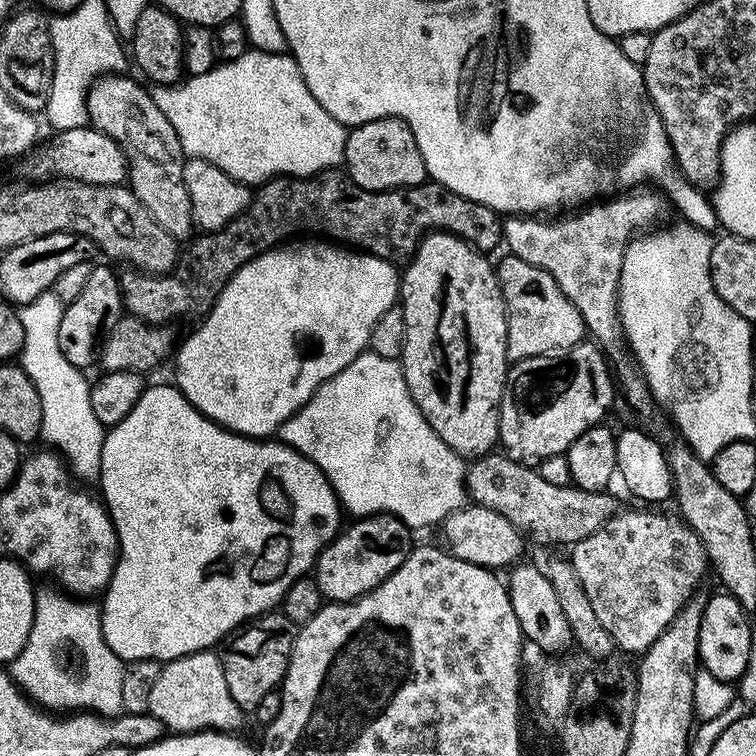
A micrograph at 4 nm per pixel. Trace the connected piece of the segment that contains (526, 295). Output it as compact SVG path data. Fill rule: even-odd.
M511 254L498 264L496 276L504 295L504 305L508 311L508 358L515 362L546 356L575 348L585 339L586 329L582 314L562 294L558 282L546 270L522 262L522 258Z

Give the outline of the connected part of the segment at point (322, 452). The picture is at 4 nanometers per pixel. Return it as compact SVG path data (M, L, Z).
M370 350L361 352L358 358L354 358L354 362L350 362L350 366L346 366L338 375L331 376L289 420L282 422L278 439L281 444L289 444L291 448L298 450L320 467L322 474L326 474L330 486L336 491L336 496L340 499L341 509L345 513L353 512L351 515L356 518L387 514L398 517L407 528L419 530L419 528L428 528L431 524L439 525L442 520L442 513L457 512L459 508L465 507L470 500L466 487L465 461L457 452L450 450L450 446L446 446L446 442L442 442L442 438L438 438L438 434L434 434L430 422L426 422L426 418L422 418L422 410L418 410L418 406L410 398L410 390L406 386L404 369L400 367L397 361L382 358Z

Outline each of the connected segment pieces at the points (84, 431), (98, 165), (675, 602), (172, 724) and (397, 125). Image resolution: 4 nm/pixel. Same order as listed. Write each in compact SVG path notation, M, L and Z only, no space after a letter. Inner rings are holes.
M52 290L42 293L42 295L40 295L38 298L34 298L34 302L19 305L18 311L20 314L20 321L22 322L22 330L24 331L24 345L22 346L22 350L20 351L18 363L20 367L26 370L26 374L30 378L30 382L34 382L34 387L38 389L38 398L42 398L42 430L40 431L40 435L42 437L43 443L48 443L45 445L47 445L49 449L59 452L60 455L64 457L64 463L68 465L68 471L72 473L73 477L75 477L77 481L88 482L84 480L92 480L92 482L96 482L100 479L100 467L102 466L102 446L104 445L106 429L102 422L98 422L98 417L94 415L94 409L90 407L89 377L84 377L87 375L85 375L85 373L81 371L81 369L70 366L70 362L66 362L66 358L62 354L62 349L58 347L58 322L62 322L64 305L65 301L59 300L59 298L55 294L55 291Z
M94 127L71 128L65 132L56 132L53 140L31 157L28 164L27 179L32 182L44 182L53 178L61 180L81 180L94 186L114 186L128 180L128 162L118 142L99 132Z
M636 507L640 508L617 511L611 520L594 530L590 538L582 538L582 542L571 545L570 559L578 574L578 582L582 582L582 590L586 590L586 598L590 598L590 607L594 609L598 622L606 626L606 634L610 634L613 645L619 651L621 648L624 652L643 654L658 642L658 634L674 622L681 606L699 589L696 587L710 565L700 535L679 515L663 516L660 512L647 512L644 509L647 507Z
M212 650L167 661L158 674L158 682L154 682L154 687L150 690L148 711L164 723L165 729L176 734L205 730L232 734L246 720L238 702L230 698L230 689L226 687L226 674L222 674L222 662L219 655Z
M387 116L386 118L371 120L365 124L357 124L349 127L347 134L342 168L355 184L362 186L362 190L388 192L392 188L418 186L429 179L426 162L422 158L422 150L418 150L418 142L414 138L410 126L404 120L399 120L397 116Z

